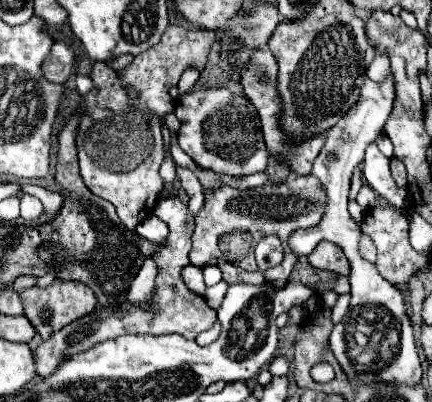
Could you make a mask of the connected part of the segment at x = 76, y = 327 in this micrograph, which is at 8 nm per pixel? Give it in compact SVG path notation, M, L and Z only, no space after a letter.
M174 190L164 202L160 202L158 210L154 210L154 215L168 224L170 234L168 234L168 246L162 246L156 258L158 264L158 278L156 278L156 296L154 296L154 308L152 310L142 310L138 306L132 306L130 302L124 302L122 308L96 308L88 318L82 318L80 322L72 322L70 326L64 326L60 332L52 334L46 342L42 342L34 350L34 360L36 360L36 370L42 378L52 376L60 364L70 356L84 352L104 340L122 336L122 334L182 334L188 340L194 340L200 332L212 328L216 322L216 312L206 304L206 300L186 288L182 282L180 270L190 262L188 252L192 248L190 232L188 232L188 206L180 200L178 190Z

